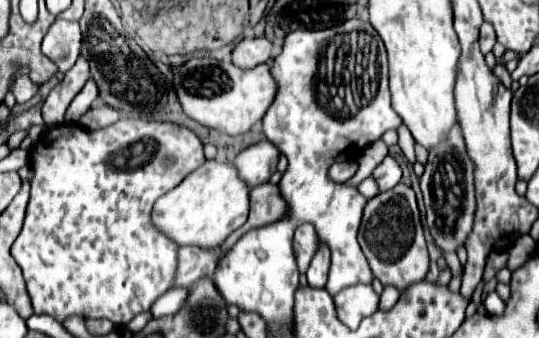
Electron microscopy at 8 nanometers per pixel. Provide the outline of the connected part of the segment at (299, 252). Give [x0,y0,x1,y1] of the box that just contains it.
[294,223,318,273]

